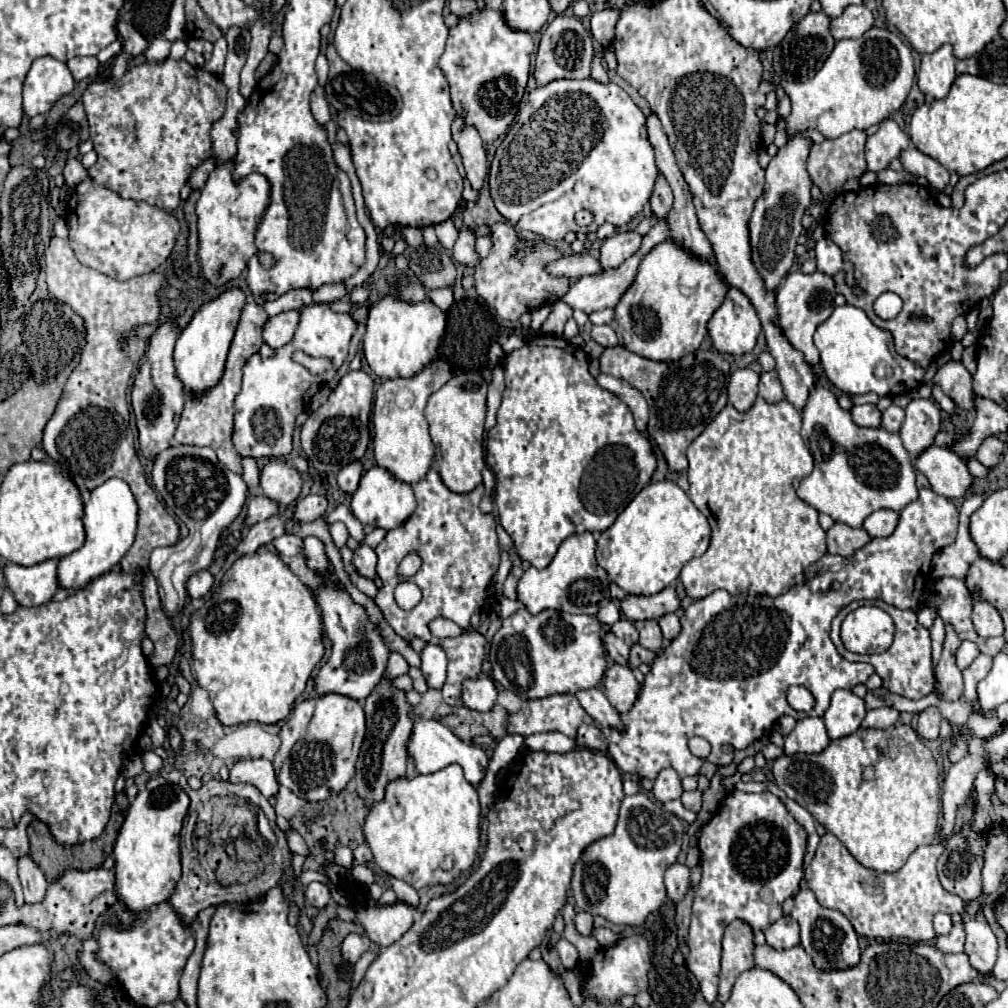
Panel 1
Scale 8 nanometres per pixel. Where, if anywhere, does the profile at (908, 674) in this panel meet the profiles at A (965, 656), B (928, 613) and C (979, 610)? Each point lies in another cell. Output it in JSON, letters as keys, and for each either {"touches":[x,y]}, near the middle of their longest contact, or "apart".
{"A":"apart","B":{"touches":[920,623]},"C":"apart"}

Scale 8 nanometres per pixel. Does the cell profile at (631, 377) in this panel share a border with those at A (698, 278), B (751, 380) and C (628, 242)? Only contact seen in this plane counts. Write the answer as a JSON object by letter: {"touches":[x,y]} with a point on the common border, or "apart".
{"A":{"touches":[652,359]},"B":{"touches":[726,388]},"C":"apart"}

